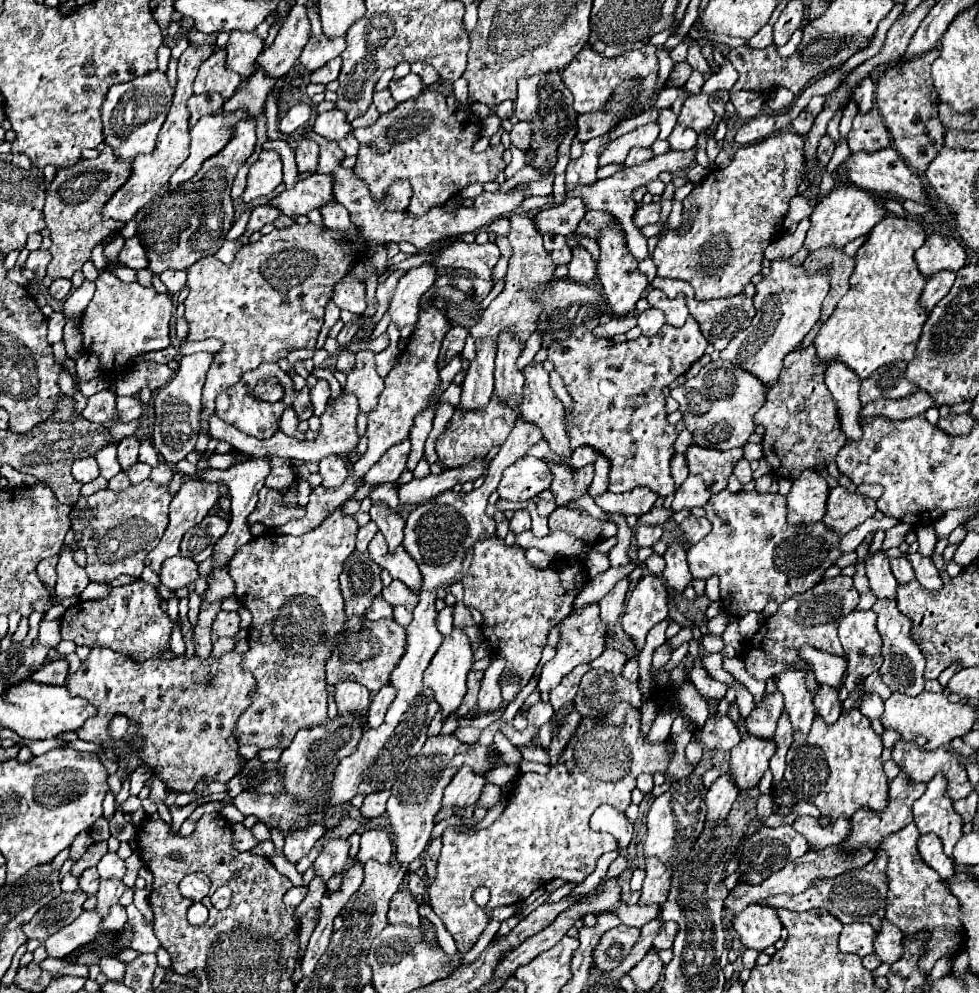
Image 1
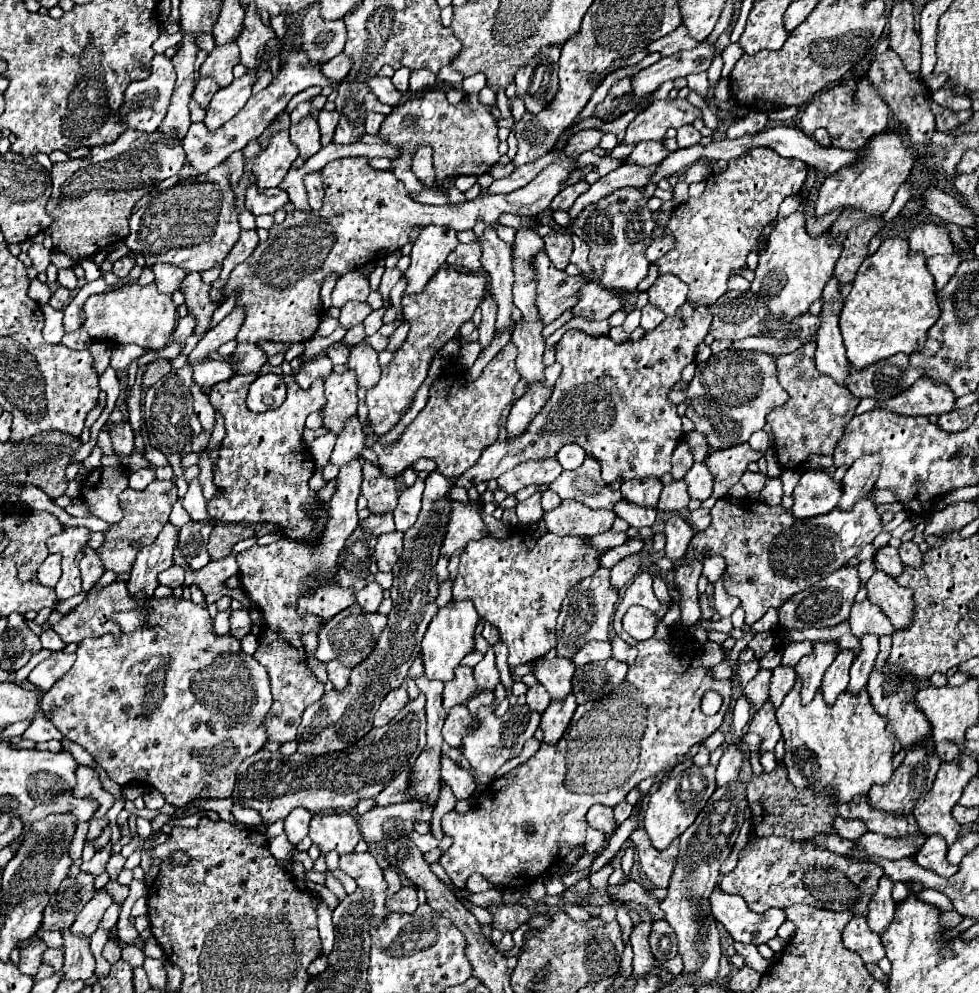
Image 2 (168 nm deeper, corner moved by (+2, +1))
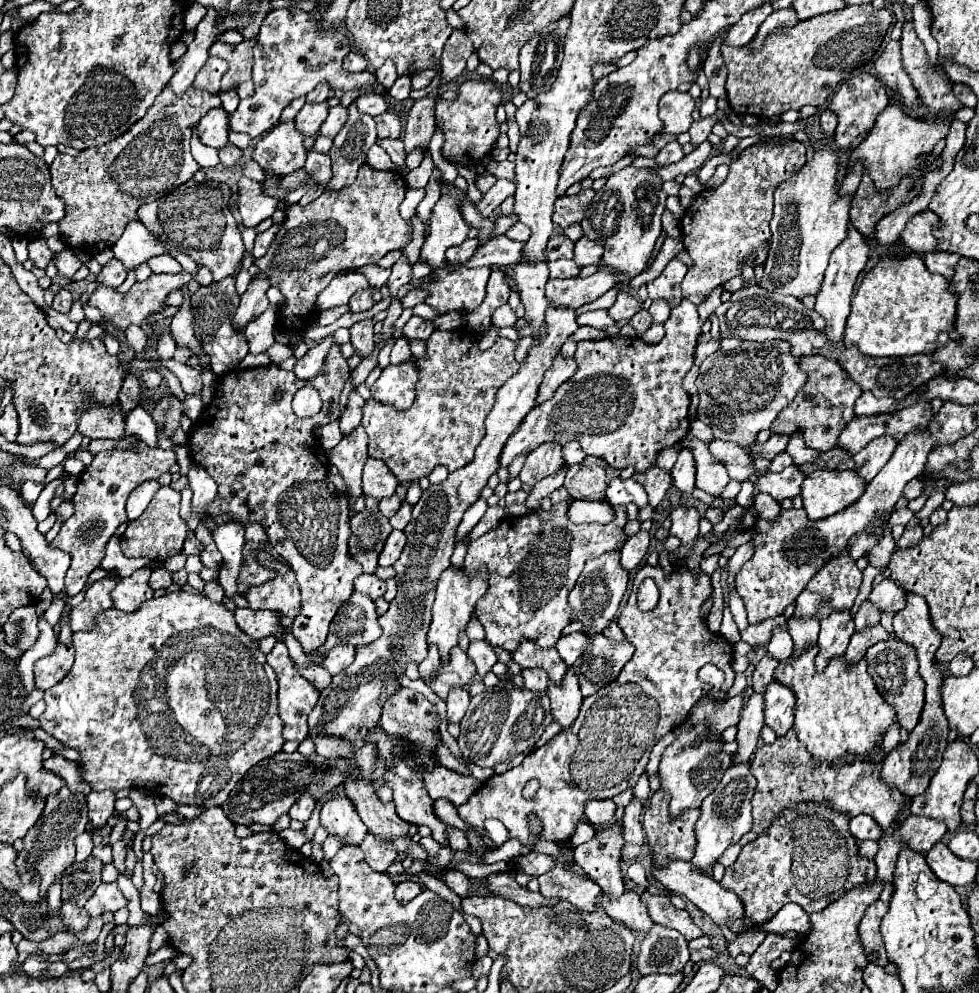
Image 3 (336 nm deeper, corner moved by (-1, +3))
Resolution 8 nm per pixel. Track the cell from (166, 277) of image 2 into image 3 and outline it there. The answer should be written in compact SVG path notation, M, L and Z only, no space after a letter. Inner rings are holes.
M170 254L154 256L154 258L150 258L146 264L148 264L148 266L152 268L152 272L156 272L156 274L162 274L162 272L178 274L178 272L182 272L182 266L180 266L180 264L178 264Z

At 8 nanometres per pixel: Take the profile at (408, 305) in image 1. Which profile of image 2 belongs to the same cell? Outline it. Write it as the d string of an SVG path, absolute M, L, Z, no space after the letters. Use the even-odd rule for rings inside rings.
M425 226L411 250L411 266L403 274L407 278L405 294L417 294L429 278L445 264L445 258L459 244L457 232L445 226Z

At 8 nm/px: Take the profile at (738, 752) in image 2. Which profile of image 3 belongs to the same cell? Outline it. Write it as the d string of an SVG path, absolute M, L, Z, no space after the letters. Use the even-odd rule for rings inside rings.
M754 692L742 712L742 720L738 722L738 736L736 736L738 750L736 750L736 754L732 754L734 764L750 762L750 756L754 754L754 750L758 746L760 730L764 726L762 710L764 710L764 696Z

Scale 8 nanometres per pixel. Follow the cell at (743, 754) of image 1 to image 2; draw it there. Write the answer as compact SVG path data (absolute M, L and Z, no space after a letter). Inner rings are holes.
M767 700L755 714L749 724L749 732L755 732L761 736L761 752L773 750L777 740L781 738L781 728L777 726L775 720L775 706L771 700Z

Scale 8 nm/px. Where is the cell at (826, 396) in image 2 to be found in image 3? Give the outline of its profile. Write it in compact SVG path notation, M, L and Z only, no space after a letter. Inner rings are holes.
M820 354L812 356L798 356L798 368L808 376L806 384L800 388L798 396L788 404L780 414L778 420L782 422L794 422L800 430L800 434L806 440L808 448L828 452L836 446L840 430L848 424L848 420L854 418L854 402L862 394L860 386L850 380L846 370Z

